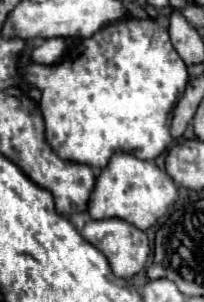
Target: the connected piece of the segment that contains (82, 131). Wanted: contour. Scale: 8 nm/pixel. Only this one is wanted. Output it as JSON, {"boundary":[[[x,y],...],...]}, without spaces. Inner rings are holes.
{"boundary":[[[130,16],[98,30],[92,38],[82,40],[78,48],[70,50],[70,54],[54,66],[28,64],[18,72],[18,80],[30,82],[42,92],[40,110],[46,124],[46,140],[54,152],[64,160],[102,170],[116,152],[130,152],[140,160],[156,160],[166,152],[172,144],[172,114],[188,84],[188,70],[172,48],[168,30],[158,20]]]}

